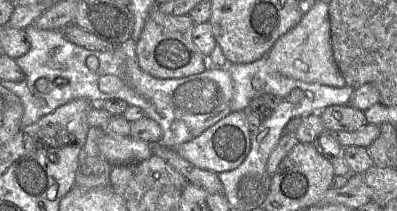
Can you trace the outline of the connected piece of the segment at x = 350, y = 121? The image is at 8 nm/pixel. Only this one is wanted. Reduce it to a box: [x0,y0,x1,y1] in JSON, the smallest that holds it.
[320,104,368,131]

